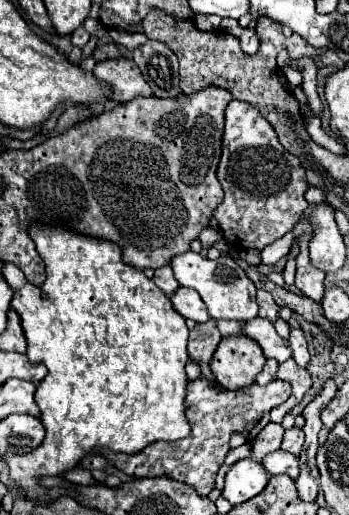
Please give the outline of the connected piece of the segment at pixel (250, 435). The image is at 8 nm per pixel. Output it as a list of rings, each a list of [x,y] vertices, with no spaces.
[[[205,376],[197,380],[189,380],[187,396],[185,396],[185,416],[191,424],[191,434],[187,438],[175,442],[153,442],[141,454],[135,456],[135,462],[129,462],[129,454],[117,454],[111,450],[97,450],[103,458],[107,458],[115,468],[129,476],[149,478],[149,476],[167,476],[179,482],[189,484],[197,490],[199,496],[207,496],[215,486],[215,474],[223,464],[229,452],[229,440],[235,432],[243,434],[247,440],[255,440],[255,436],[269,424],[271,408],[283,404],[291,394],[291,384],[285,380],[273,380],[267,386],[259,386],[257,382],[239,388],[225,390],[211,384]]]

